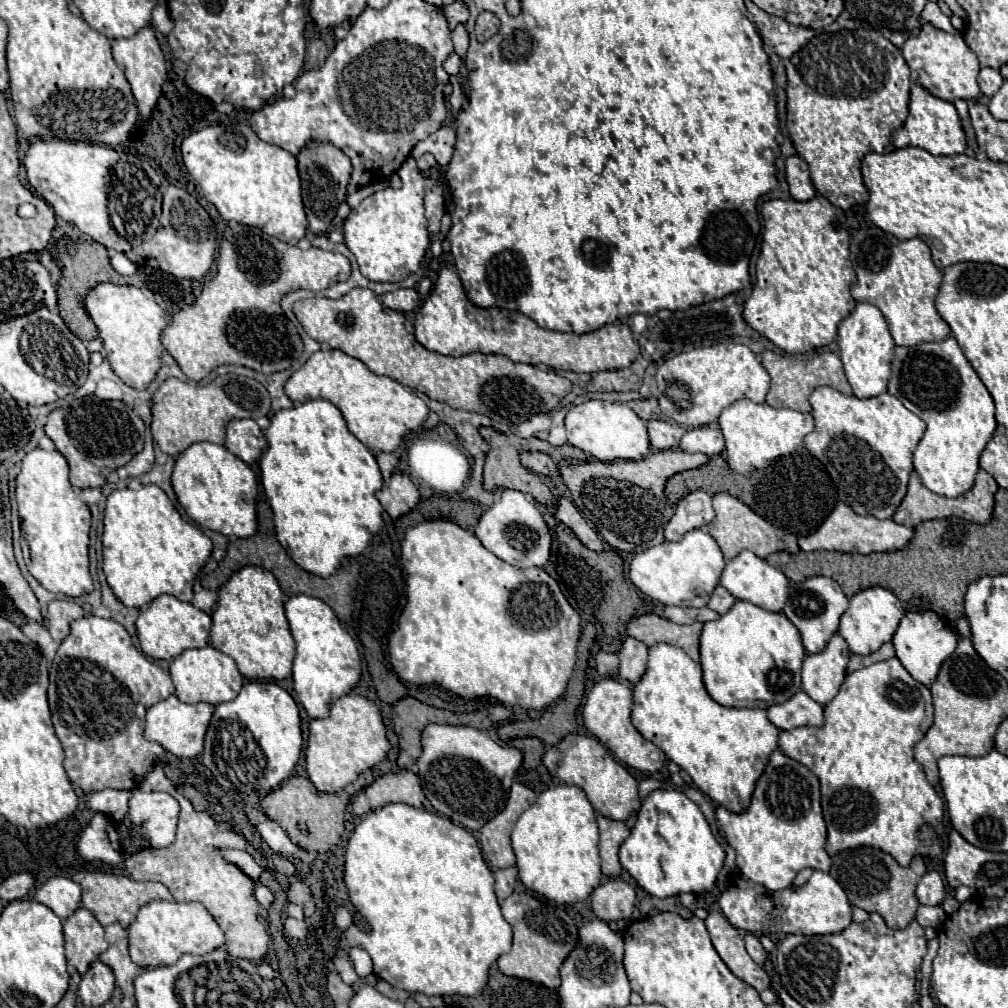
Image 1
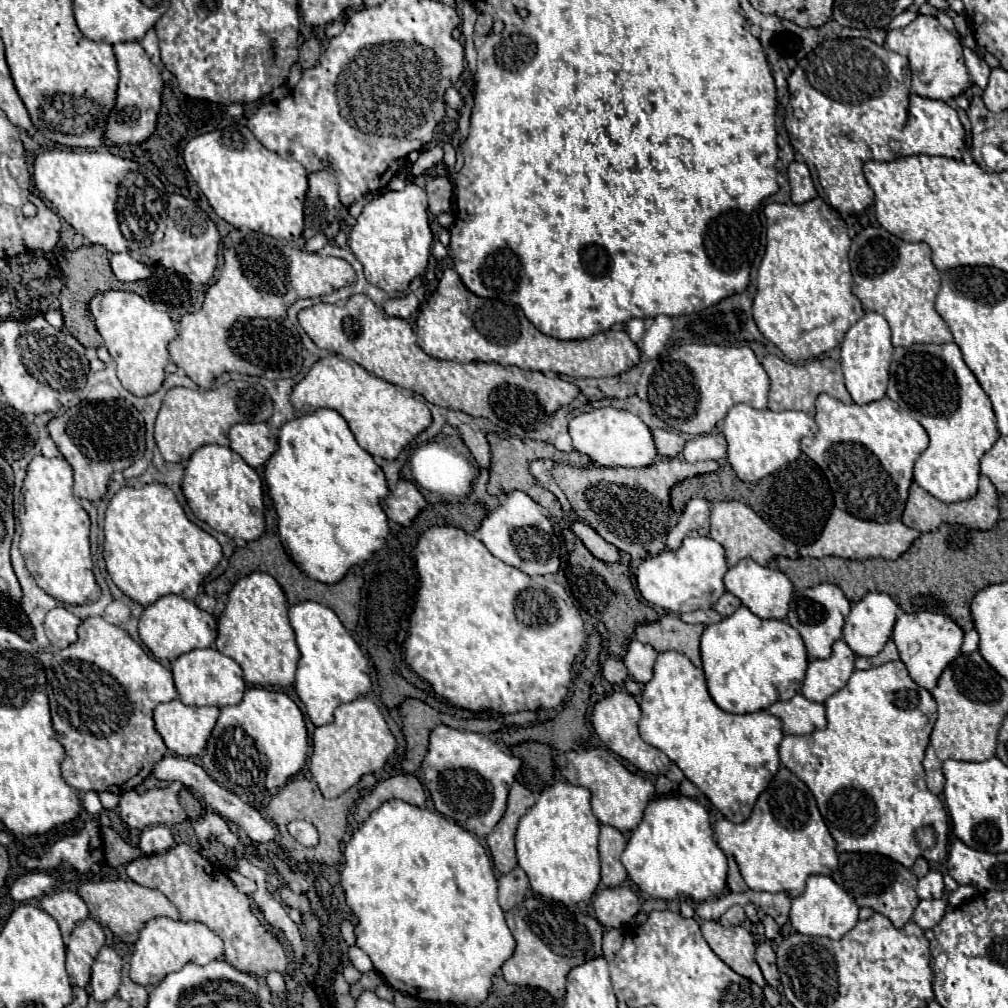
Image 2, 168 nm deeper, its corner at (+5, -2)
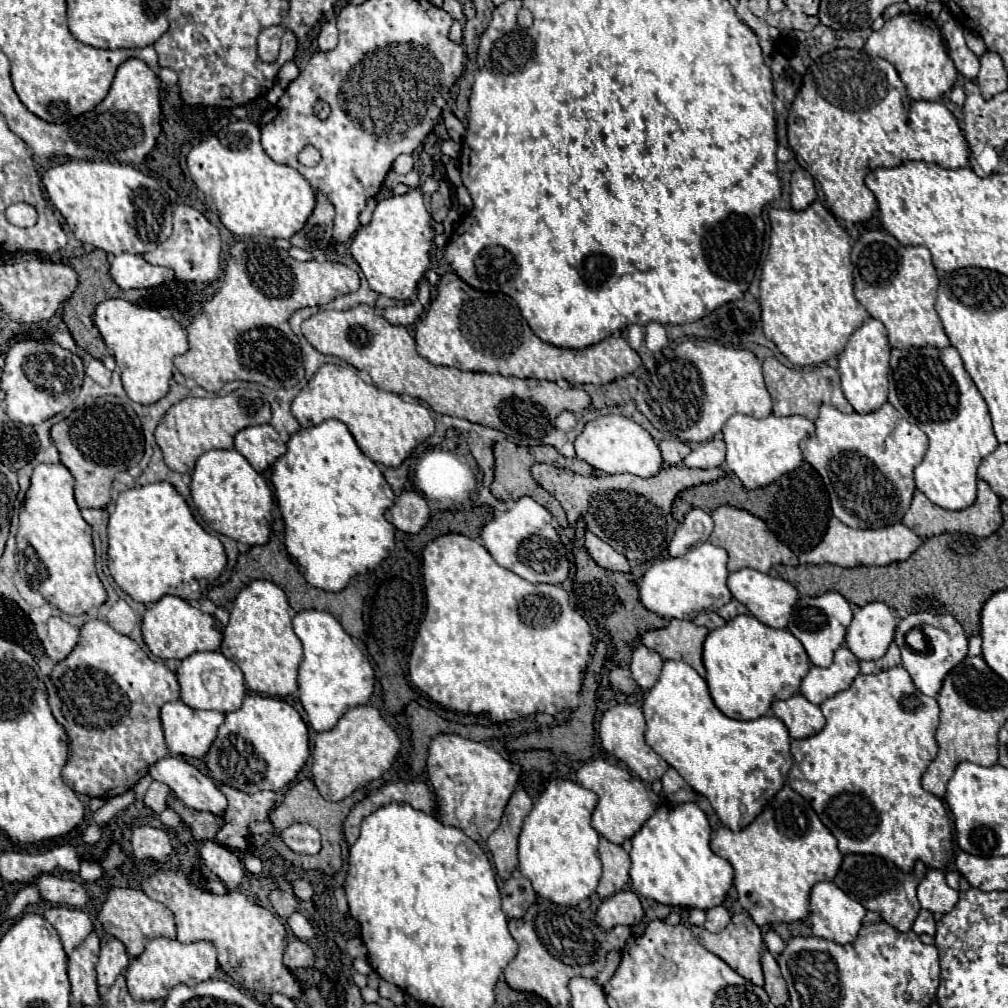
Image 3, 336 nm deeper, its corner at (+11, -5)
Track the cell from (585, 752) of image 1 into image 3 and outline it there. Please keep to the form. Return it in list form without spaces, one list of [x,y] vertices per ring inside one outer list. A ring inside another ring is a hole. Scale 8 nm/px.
[[[592,759],[584,763],[576,771],[576,783],[598,795],[598,803],[592,813],[592,827],[616,845],[622,845],[624,839],[630,839],[660,803],[660,797],[644,781],[618,765],[610,765],[606,759]]]

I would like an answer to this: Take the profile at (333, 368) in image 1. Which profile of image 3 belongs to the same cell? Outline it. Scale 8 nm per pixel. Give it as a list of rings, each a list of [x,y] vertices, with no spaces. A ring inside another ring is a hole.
[[[322,365],[308,385],[294,397],[292,415],[300,427],[312,427],[326,419],[340,419],[356,439],[360,451],[374,463],[384,467],[398,467],[410,451],[434,433],[434,419],[420,403],[406,403],[400,395],[378,389],[364,381],[346,365]]]

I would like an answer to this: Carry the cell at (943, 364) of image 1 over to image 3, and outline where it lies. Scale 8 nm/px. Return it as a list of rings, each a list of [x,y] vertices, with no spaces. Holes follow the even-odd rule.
[[[910,347],[910,349],[892,349],[890,357],[890,389],[888,389],[888,403],[910,423],[918,425],[930,441],[930,447],[922,459],[922,463],[914,469],[916,489],[922,491],[934,505],[950,511],[966,509],[976,501],[976,469],[980,461],[990,455],[996,447],[996,435],[992,431],[990,413],[986,407],[984,397],[976,389],[974,381],[966,373],[962,359],[954,347],[938,349],[938,347]]]

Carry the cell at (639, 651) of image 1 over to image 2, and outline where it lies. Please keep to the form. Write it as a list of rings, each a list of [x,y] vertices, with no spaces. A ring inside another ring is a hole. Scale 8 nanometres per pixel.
[[[632,640],[628,654],[624,658],[624,664],[628,668],[628,674],[640,682],[646,684],[654,676],[654,662],[658,652],[650,644],[642,644],[638,640]]]

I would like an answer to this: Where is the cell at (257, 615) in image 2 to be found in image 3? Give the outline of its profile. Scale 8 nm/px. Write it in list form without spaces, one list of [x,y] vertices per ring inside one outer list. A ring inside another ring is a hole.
[[[260,579],[238,593],[232,601],[220,653],[242,669],[246,689],[250,691],[284,697],[298,689],[296,675],[302,661],[302,643],[292,631],[290,605],[278,585]]]

